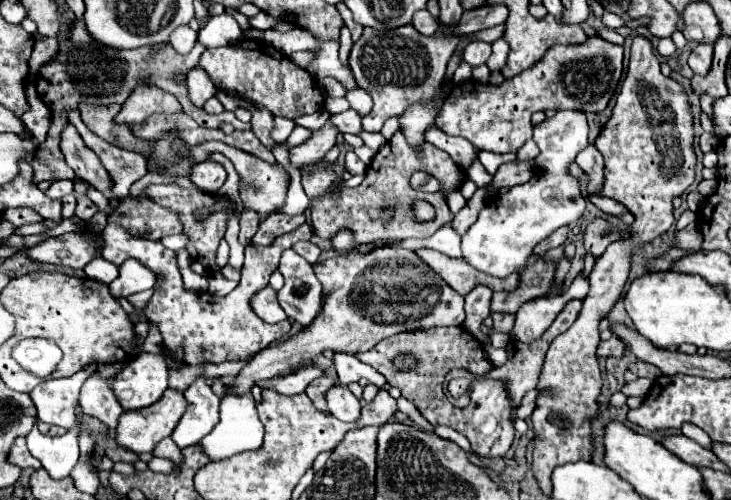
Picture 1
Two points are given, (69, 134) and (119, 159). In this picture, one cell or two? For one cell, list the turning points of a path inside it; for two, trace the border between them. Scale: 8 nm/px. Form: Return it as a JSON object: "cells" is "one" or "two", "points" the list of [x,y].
{"cells":"two","points":[[68,121],[74,124],[86,146],[96,153],[100,162],[113,178],[113,187],[106,194]]}

